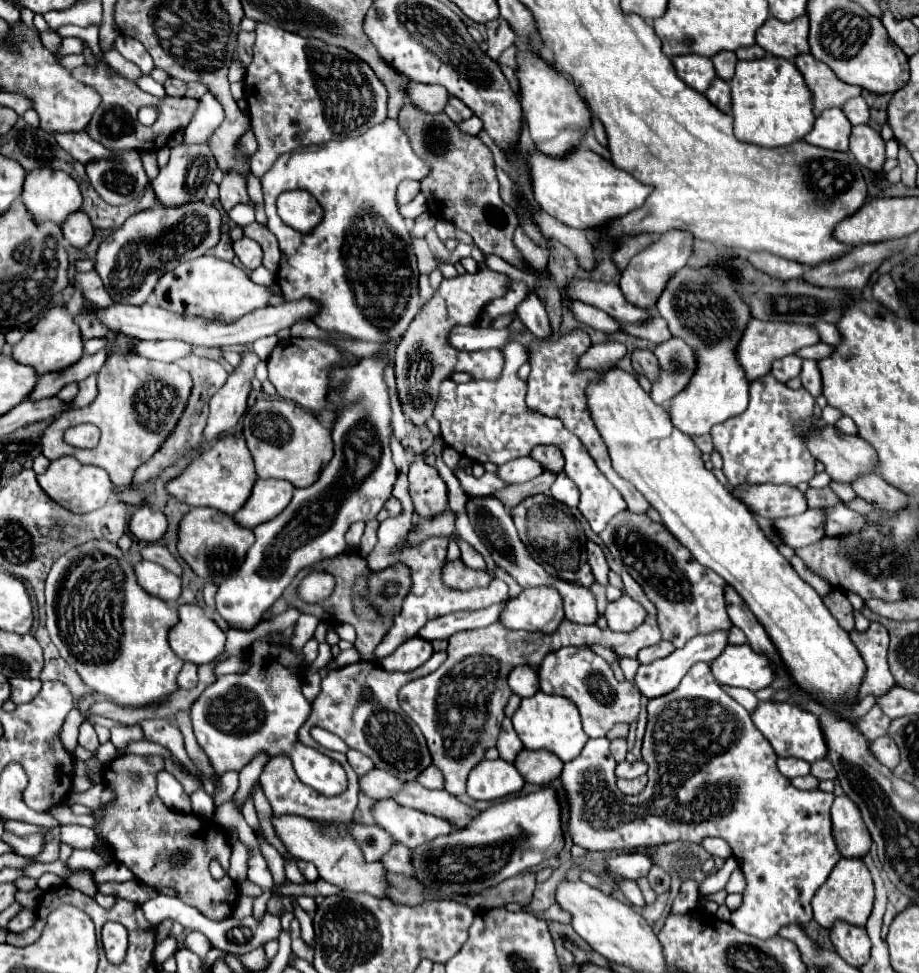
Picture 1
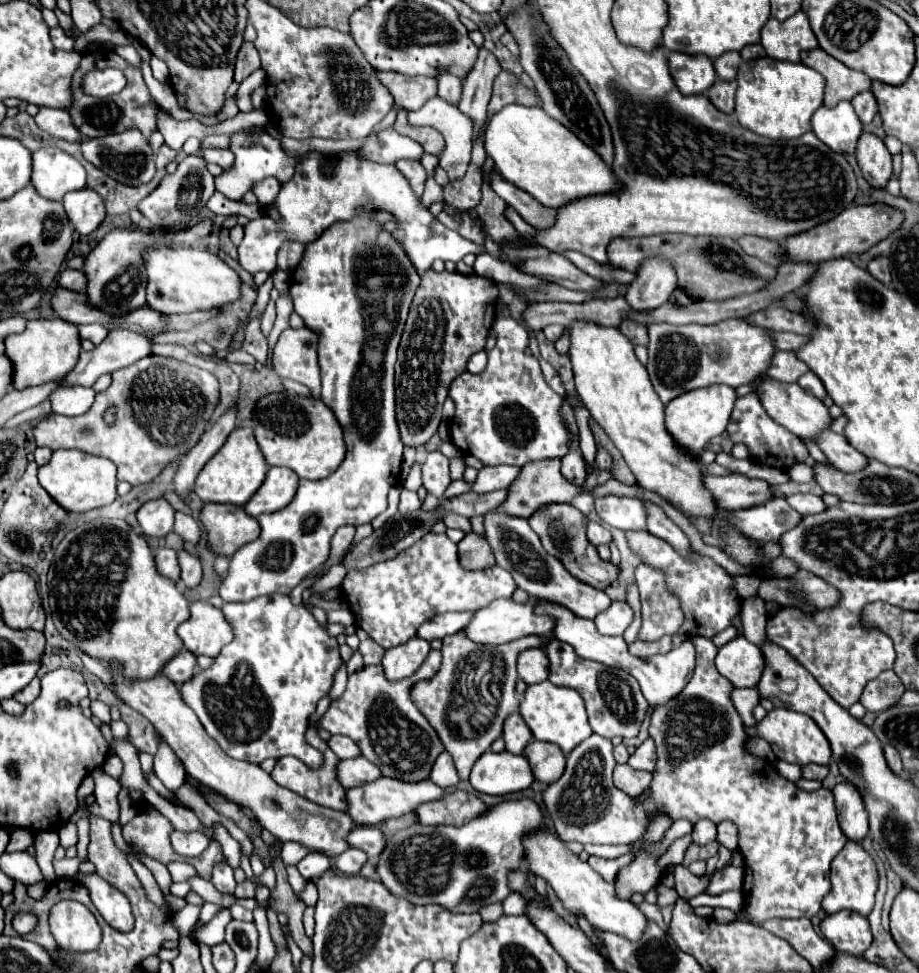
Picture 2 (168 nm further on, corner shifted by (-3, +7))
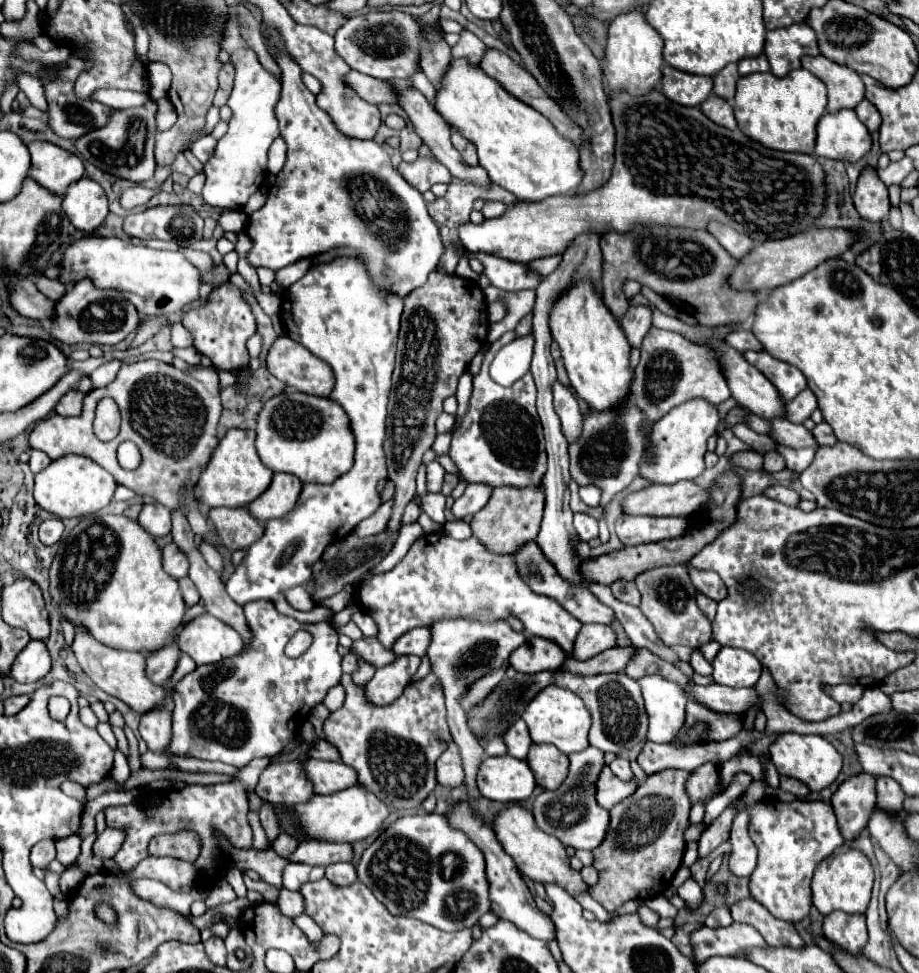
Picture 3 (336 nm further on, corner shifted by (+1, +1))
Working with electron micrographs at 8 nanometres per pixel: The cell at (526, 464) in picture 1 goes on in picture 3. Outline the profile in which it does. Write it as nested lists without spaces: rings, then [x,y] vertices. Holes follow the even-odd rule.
[[[468,483],[464,495],[454,501],[454,505],[452,505],[452,515],[454,515],[456,519],[464,519],[466,515],[478,513],[478,511],[486,505],[490,491],[492,491],[492,487],[488,487],[488,485]]]

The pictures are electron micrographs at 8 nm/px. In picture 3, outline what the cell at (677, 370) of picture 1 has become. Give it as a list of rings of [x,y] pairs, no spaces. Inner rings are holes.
[[[652,327],[642,341],[640,353],[642,357],[634,369],[628,397],[606,411],[590,409],[582,419],[582,435],[568,445],[570,477],[580,487],[596,485],[602,491],[602,507],[606,507],[612,497],[624,491],[638,475],[648,427],[652,427],[670,409],[690,399],[700,397],[712,405],[720,405],[730,397],[730,389],[716,355],[708,347],[684,339],[680,333]]]

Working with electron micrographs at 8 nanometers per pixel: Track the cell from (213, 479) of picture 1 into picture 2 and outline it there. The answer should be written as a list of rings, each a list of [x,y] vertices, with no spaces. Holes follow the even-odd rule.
[[[238,427],[228,435],[224,447],[204,465],[204,471],[196,477],[194,493],[204,501],[216,501],[216,503],[232,503],[232,505],[244,505],[256,489],[262,485],[264,477],[268,473],[268,463],[262,457],[262,451],[258,449],[258,443],[254,439],[254,431],[250,427]]]

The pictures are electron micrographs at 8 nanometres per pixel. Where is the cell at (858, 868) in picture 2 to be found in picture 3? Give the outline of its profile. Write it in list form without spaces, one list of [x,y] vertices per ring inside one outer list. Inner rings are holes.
[[[840,845],[832,855],[820,861],[820,865],[816,867],[816,873],[812,879],[812,903],[822,915],[828,915],[832,911],[864,913],[870,901],[872,883],[874,883],[874,871],[868,857],[858,849]]]

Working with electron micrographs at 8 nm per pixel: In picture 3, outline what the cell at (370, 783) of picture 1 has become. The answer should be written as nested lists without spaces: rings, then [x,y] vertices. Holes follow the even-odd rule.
[[[304,759],[302,769],[308,781],[314,785],[314,793],[328,795],[342,789],[348,789],[358,783],[358,775],[352,767],[344,765],[342,761],[318,761],[318,759]]]

